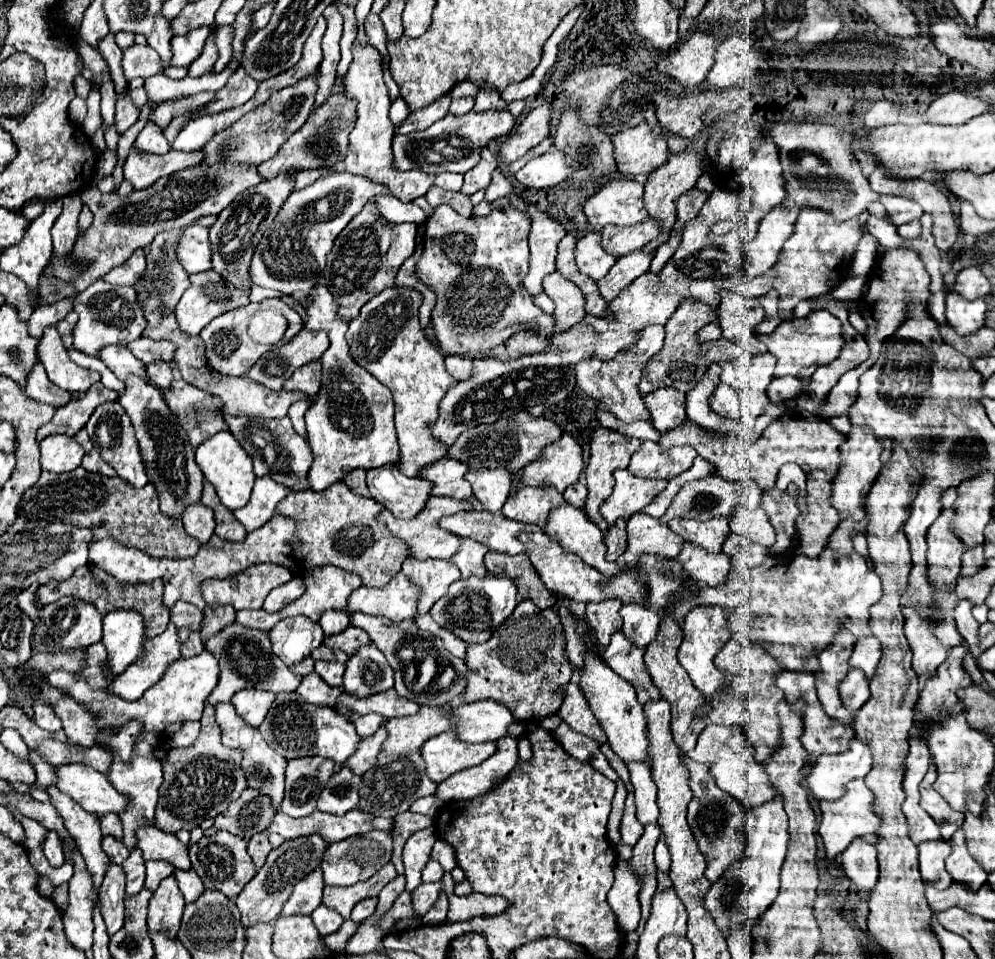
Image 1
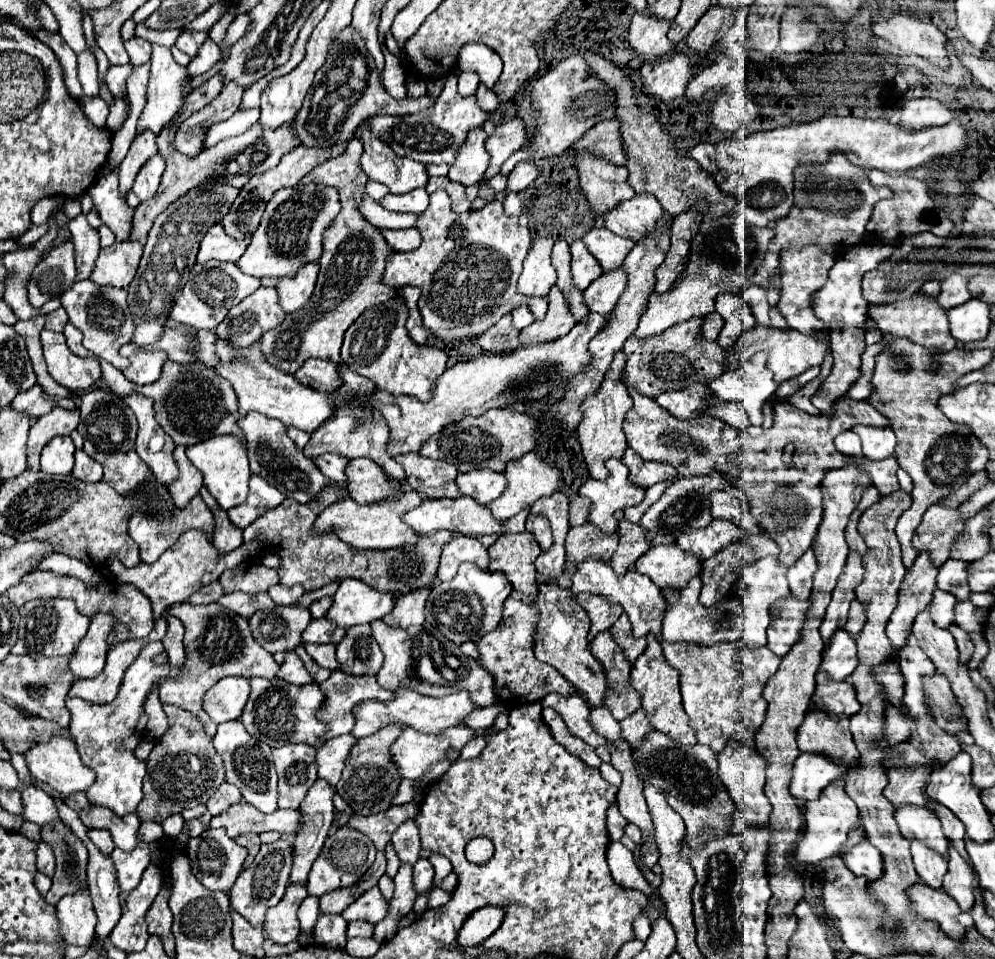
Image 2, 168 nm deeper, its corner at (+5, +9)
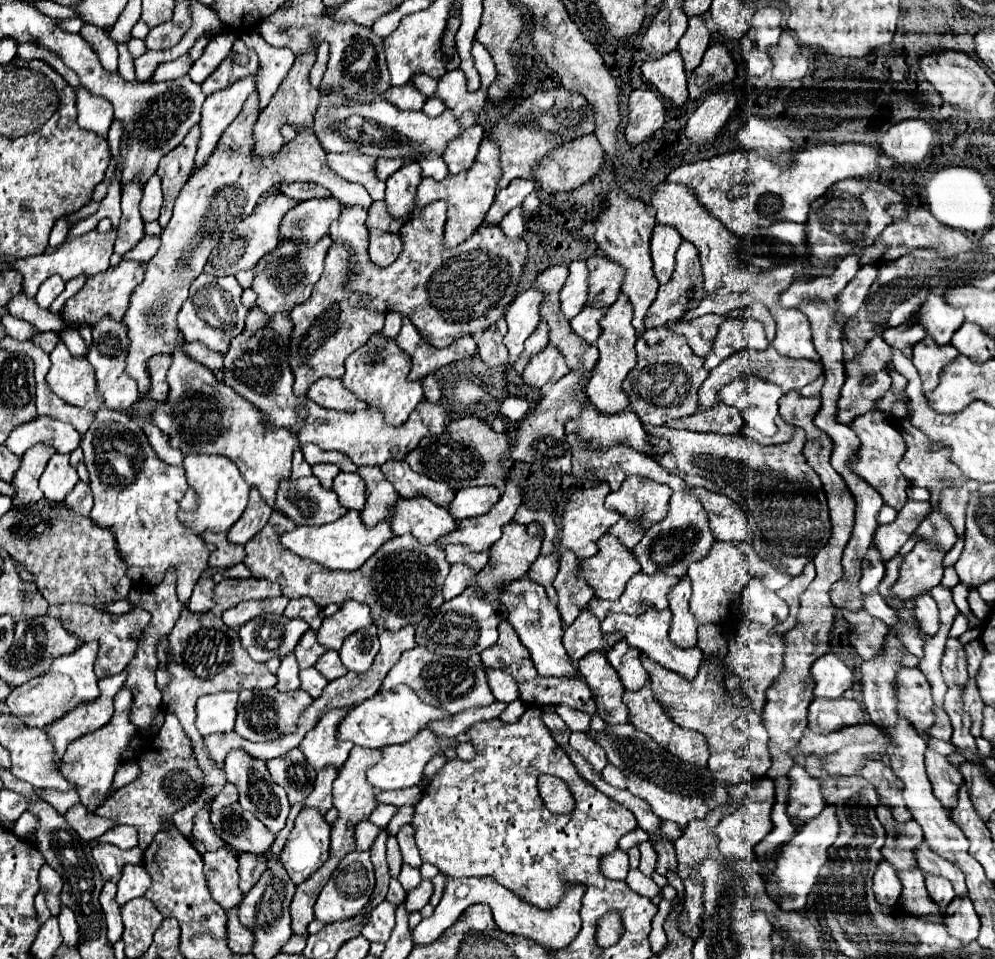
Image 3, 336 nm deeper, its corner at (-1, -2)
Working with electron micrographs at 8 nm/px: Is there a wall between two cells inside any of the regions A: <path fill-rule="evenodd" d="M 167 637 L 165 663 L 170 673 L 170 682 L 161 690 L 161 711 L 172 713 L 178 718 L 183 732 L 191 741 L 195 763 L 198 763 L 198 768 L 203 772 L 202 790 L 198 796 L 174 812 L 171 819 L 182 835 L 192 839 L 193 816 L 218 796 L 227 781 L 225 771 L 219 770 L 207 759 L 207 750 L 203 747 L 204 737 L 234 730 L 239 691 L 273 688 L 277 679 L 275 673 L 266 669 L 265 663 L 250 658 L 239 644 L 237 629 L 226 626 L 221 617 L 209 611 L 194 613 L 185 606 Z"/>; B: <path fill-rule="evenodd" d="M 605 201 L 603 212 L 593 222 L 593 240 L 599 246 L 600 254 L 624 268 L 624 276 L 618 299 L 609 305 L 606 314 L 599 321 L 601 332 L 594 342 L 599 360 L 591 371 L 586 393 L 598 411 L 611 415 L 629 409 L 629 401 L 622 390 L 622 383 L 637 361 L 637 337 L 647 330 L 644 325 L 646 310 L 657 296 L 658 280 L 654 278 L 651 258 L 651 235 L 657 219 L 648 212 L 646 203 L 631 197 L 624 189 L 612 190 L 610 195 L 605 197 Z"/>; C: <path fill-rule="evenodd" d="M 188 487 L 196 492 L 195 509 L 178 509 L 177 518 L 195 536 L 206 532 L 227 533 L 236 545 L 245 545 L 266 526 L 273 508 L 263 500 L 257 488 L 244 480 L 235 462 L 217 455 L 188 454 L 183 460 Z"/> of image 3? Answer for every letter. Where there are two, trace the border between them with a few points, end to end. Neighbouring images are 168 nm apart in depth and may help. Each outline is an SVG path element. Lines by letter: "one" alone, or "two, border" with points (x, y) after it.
A: two, border (238, 691), (206, 693), (197, 699), (194, 704), (194, 727), (203, 737)
B: two, border (621, 291), (627, 296), (632, 307), (631, 325), (636, 337)
C: two, border (251, 487), (245, 508), (227, 532)

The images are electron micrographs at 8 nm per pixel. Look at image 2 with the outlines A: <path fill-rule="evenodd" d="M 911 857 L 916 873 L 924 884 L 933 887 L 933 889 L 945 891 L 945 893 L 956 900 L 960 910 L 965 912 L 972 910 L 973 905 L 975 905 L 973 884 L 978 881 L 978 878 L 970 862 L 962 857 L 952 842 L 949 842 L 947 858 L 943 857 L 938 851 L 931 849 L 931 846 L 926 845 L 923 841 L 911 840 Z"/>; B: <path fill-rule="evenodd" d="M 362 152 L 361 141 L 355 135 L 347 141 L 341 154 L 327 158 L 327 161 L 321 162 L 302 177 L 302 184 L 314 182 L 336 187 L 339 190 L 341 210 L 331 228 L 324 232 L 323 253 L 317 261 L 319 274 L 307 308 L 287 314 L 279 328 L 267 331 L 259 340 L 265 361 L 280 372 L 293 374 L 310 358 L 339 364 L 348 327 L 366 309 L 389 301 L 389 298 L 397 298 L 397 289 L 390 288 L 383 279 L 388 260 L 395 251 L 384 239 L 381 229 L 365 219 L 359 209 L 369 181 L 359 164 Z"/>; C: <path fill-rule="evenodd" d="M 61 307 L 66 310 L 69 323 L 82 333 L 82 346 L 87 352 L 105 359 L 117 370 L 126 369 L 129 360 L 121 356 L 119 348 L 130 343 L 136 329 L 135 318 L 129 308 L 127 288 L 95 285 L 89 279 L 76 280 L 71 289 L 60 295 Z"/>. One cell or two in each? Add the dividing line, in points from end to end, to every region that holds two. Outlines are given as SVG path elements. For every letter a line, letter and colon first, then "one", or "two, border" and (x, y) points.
A: two, border (947, 858), (945, 873), (941, 888)
B: one
C: one

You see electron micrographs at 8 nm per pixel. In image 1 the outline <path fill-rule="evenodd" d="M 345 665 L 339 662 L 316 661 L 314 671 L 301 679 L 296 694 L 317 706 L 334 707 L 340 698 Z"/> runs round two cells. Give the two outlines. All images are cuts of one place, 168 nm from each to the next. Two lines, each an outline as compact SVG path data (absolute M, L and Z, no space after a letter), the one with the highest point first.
M316 661L314 672L317 672L323 681L334 688L342 688L345 665L339 662Z
M312 671L302 677L296 694L313 705L334 707L341 692L342 688L329 686L317 672Z

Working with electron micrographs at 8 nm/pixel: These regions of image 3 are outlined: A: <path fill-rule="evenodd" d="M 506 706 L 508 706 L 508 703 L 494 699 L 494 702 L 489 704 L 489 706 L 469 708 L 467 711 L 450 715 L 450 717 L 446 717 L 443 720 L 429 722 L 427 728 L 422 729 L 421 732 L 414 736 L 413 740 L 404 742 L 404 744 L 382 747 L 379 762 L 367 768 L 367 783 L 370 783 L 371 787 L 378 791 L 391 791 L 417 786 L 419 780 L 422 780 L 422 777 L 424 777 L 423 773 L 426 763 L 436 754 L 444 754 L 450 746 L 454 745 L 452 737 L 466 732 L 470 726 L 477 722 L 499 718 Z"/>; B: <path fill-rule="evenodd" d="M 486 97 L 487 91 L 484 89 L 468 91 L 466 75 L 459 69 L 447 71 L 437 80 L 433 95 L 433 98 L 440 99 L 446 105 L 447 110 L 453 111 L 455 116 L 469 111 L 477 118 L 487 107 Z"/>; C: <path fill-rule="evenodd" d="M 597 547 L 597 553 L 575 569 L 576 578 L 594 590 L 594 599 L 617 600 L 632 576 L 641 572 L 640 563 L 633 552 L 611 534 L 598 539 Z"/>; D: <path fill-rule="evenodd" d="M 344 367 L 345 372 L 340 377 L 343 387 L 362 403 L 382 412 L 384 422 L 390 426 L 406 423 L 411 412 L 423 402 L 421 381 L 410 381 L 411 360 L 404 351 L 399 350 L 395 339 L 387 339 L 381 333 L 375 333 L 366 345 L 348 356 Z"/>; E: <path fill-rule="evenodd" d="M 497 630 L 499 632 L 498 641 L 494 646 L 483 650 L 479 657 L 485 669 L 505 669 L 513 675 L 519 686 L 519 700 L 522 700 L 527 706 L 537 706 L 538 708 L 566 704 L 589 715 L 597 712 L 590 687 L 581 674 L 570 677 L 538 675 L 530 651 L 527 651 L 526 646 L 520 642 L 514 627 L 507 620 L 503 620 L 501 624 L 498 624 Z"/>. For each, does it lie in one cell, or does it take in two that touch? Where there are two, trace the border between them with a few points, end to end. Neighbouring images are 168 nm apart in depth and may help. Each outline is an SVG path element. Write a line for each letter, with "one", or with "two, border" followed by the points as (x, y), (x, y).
A: two, border (427, 728), (441, 738), (451, 739)
B: one
C: one
D: one
E: one

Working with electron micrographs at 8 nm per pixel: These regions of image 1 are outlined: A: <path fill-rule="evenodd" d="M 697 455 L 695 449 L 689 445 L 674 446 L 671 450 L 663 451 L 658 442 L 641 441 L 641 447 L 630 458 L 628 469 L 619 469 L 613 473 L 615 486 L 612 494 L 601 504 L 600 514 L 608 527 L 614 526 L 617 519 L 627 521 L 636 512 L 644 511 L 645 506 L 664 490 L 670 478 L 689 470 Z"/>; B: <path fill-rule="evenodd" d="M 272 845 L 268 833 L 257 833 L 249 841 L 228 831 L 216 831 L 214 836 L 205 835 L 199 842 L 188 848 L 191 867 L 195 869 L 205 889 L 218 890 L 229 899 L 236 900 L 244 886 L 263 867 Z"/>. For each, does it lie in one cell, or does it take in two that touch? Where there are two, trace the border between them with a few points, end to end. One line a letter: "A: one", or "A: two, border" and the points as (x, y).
A: two, border (628, 468), (635, 476), (645, 478), (658, 477), (668, 480)
B: two, border (246, 841), (247, 853), (252, 863), (258, 868)

